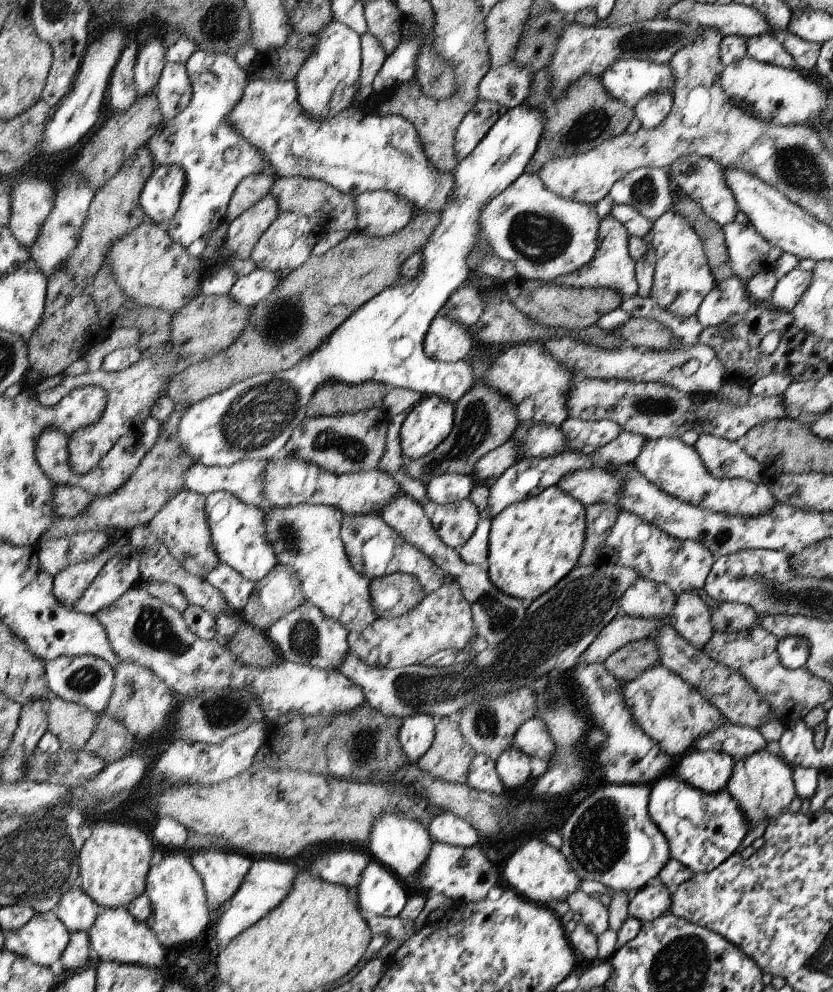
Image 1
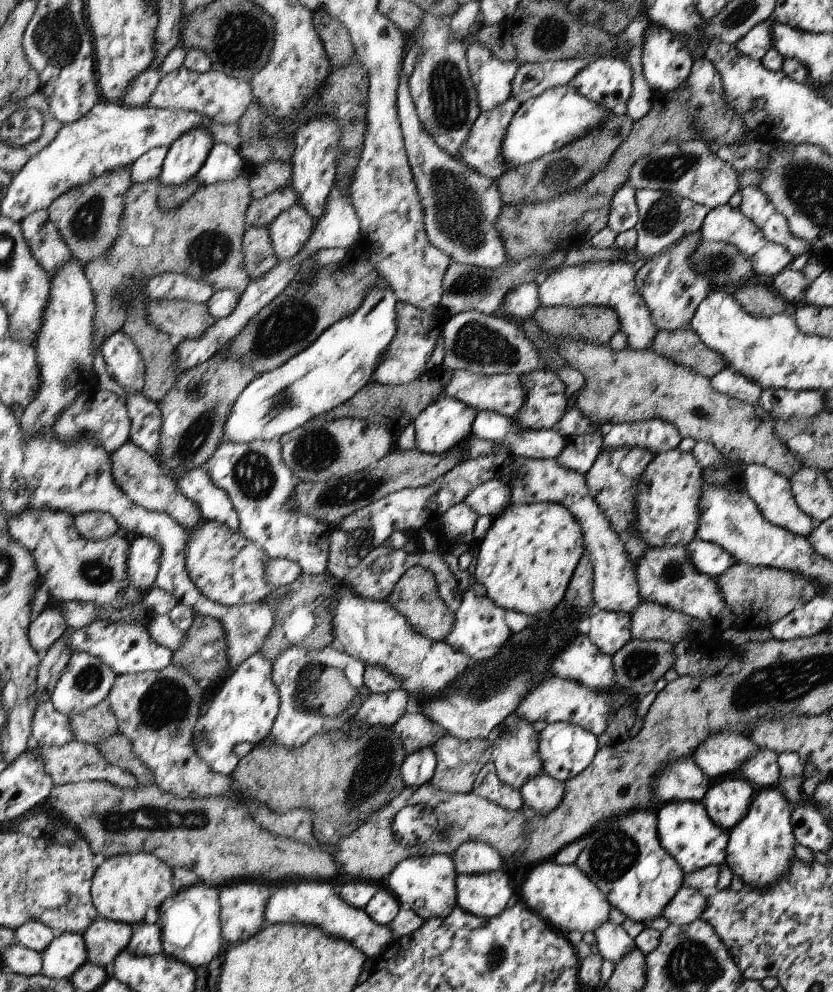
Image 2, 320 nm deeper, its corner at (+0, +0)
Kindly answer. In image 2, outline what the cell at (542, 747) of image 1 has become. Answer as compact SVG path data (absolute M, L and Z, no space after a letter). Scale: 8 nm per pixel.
M566 721L549 723L539 732L539 752L543 760L543 773L565 782L580 774L596 756L598 737L581 726Z

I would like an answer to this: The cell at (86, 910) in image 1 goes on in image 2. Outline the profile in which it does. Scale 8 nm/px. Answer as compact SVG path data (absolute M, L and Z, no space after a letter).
M98 919L82 936L88 948L88 962L109 969L113 960L131 941L134 926L110 919Z

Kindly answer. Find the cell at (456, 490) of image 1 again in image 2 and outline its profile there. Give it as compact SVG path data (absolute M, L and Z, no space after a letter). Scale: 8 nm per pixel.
M496 477L488 483L480 484L464 502L474 508L478 514L495 518L512 504L511 488Z

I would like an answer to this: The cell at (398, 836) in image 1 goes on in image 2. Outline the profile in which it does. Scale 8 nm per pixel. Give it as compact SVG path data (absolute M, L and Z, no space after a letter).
M433 853L425 857L403 859L388 880L390 890L398 896L403 906L410 907L424 920L447 917L458 905L457 868L451 854Z

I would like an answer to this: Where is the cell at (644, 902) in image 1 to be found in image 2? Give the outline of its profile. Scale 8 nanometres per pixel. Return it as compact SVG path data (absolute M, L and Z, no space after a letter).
M682 886L677 896L665 909L663 917L672 925L688 926L700 919L707 910L707 897L698 889Z

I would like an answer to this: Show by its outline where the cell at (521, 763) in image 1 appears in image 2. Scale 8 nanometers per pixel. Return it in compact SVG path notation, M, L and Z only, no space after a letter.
M538 775L519 790L525 809L538 815L548 815L560 807L566 796L566 784L557 777Z

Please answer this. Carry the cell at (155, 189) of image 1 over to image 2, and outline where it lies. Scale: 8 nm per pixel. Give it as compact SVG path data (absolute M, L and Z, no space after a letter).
M208 129L189 130L168 147L157 184L181 185L196 177L214 145L215 140Z

